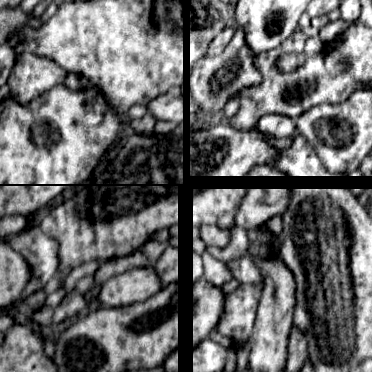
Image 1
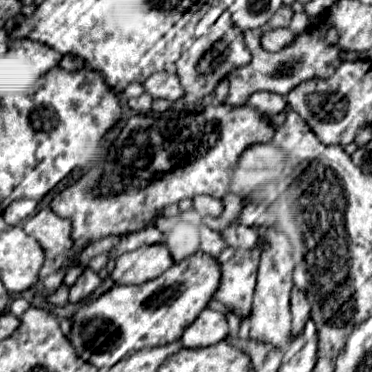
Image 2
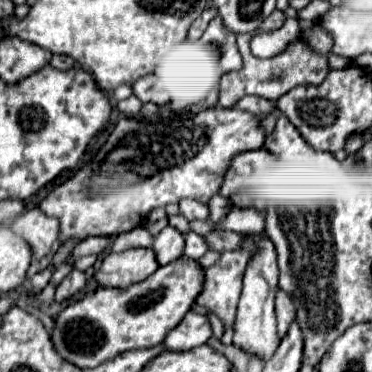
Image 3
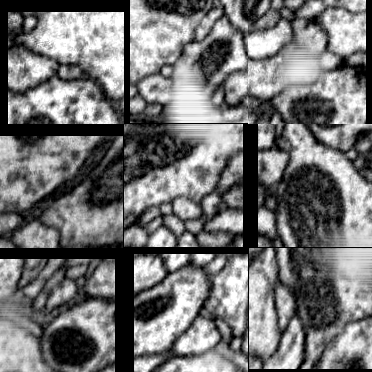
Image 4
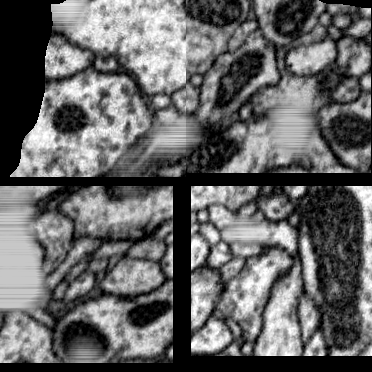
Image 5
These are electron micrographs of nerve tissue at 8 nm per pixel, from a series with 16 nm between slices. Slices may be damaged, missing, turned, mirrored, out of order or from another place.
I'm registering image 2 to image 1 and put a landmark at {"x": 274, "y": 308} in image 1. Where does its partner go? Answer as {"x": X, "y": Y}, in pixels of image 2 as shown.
{"x": 273, "y": 273}

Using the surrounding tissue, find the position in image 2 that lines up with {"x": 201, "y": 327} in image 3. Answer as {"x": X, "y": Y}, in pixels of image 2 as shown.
{"x": 216, "y": 323}

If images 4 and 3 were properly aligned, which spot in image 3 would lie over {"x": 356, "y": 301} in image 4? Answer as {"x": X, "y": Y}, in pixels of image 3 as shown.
{"x": 356, "y": 304}

